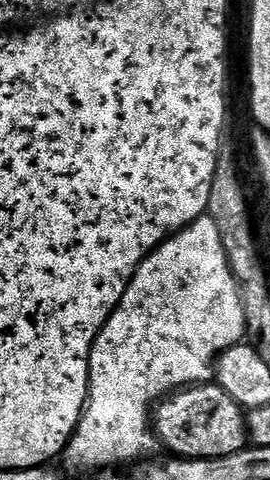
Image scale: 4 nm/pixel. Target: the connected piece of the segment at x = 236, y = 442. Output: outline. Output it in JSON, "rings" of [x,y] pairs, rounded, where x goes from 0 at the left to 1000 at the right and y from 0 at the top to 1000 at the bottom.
{"rings":[[[796,798],[685,806],[604,829],[570,852],[570,900],[626,946],[719,958],[863,948],[922,925],[911,856]]]}

